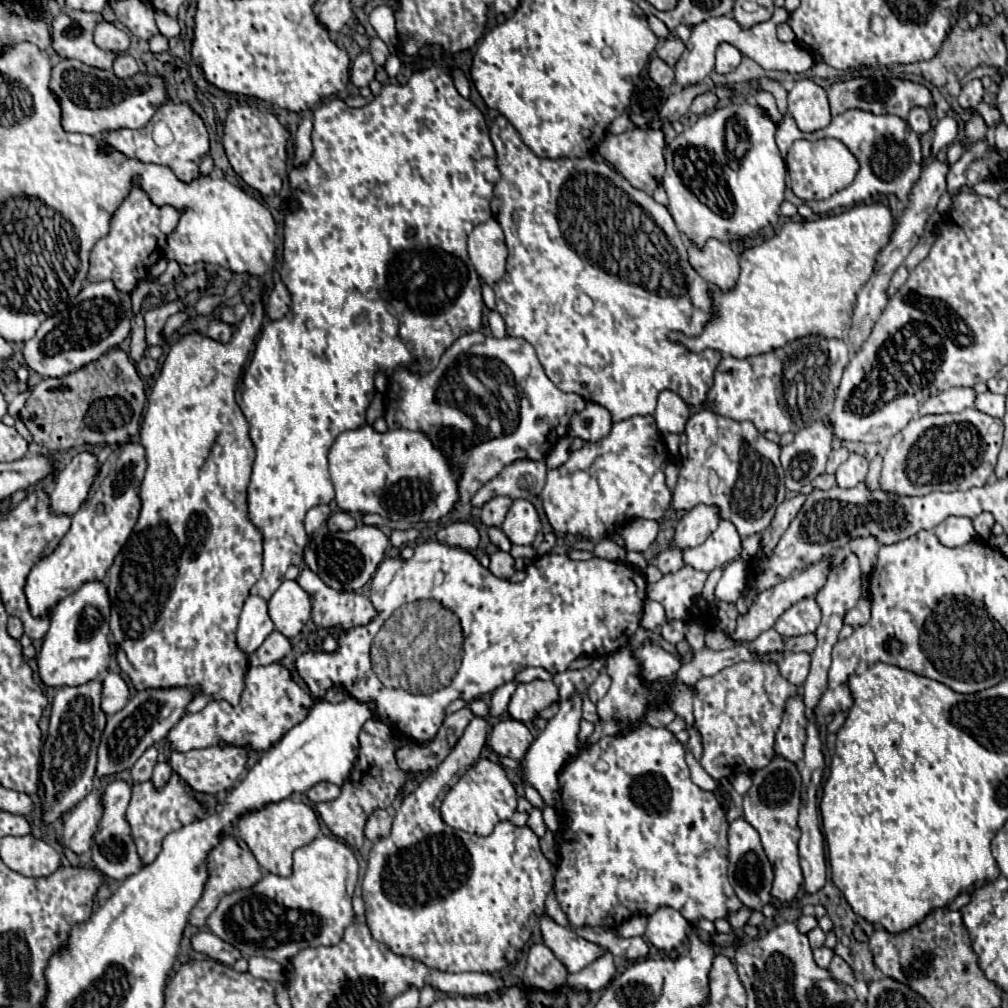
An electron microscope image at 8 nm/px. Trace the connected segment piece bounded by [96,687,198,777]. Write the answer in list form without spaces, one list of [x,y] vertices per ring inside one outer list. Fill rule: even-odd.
[[[182,687],[138,691],[122,711],[108,717],[108,723],[106,723],[106,729],[102,733],[102,741],[98,747],[96,775],[104,777],[104,775],[112,775],[112,773],[130,769],[150,745],[164,739],[166,733],[184,717],[188,703],[196,695],[198,693],[194,693],[194,689],[182,689]]]

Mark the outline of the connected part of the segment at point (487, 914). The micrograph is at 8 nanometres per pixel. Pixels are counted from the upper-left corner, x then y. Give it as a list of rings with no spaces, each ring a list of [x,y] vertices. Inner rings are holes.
[[[474,717],[458,739],[450,755],[436,773],[428,775],[414,793],[402,799],[388,837],[370,849],[368,869],[362,881],[362,899],[366,903],[366,923],[372,937],[386,943],[398,955],[410,955],[426,967],[462,973],[494,973],[516,961],[518,951],[530,939],[538,917],[544,913],[546,895],[554,883],[550,861],[542,855],[538,837],[528,827],[516,827],[502,821],[488,837],[470,835],[448,827],[440,819],[440,803],[450,787],[474,765],[488,735],[488,717]]]

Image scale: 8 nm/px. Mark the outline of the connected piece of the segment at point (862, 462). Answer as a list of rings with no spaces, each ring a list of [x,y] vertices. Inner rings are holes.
[[[850,453],[850,457],[838,467],[836,471],[836,483],[838,487],[856,487],[858,483],[864,481],[868,473],[868,461],[862,455]]]

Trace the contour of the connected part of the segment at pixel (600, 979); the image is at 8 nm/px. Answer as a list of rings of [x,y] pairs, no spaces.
[[[606,951],[602,953],[602,957],[598,957],[596,961],[592,961],[586,969],[582,969],[580,973],[572,973],[568,975],[566,987],[574,987],[574,989],[588,989],[588,991],[596,991],[602,989],[610,983],[610,979],[614,977],[616,967],[614,967],[614,959],[612,953]]]

